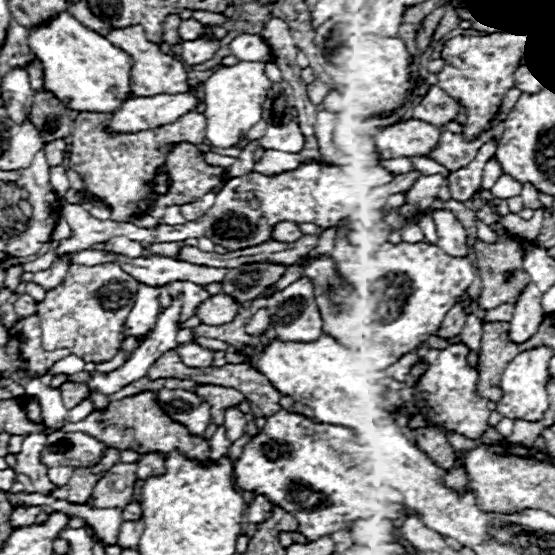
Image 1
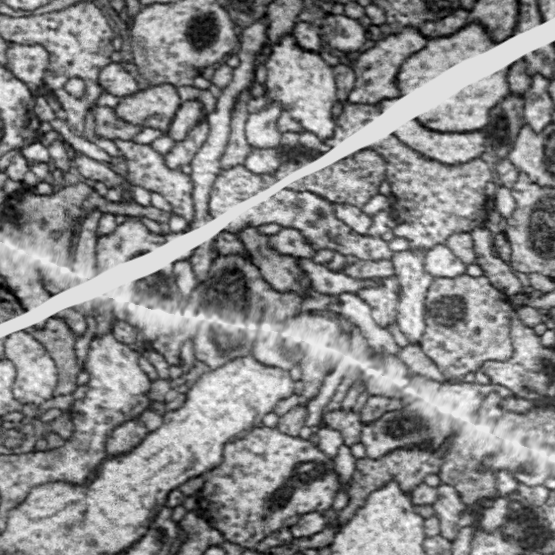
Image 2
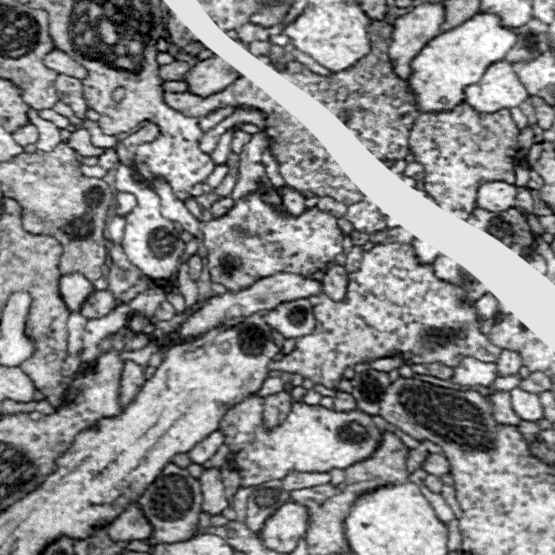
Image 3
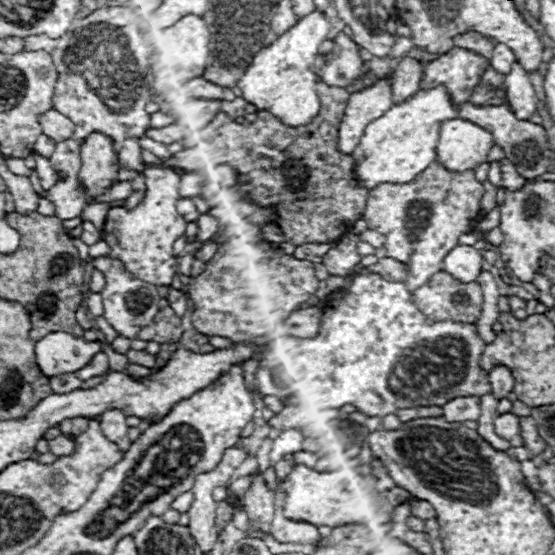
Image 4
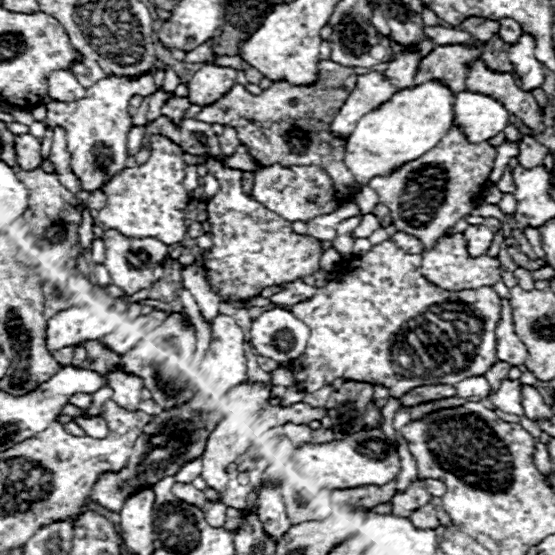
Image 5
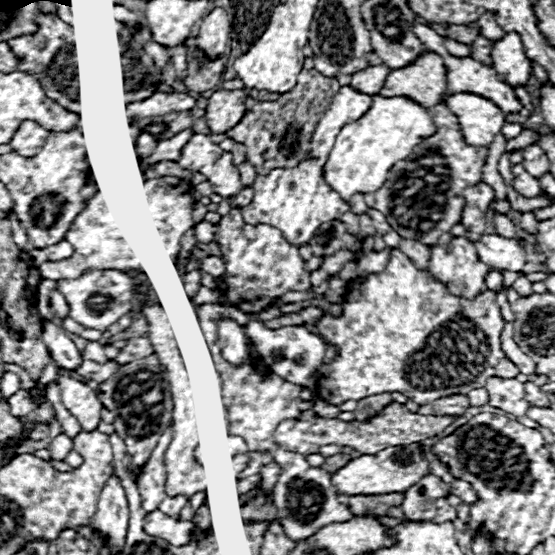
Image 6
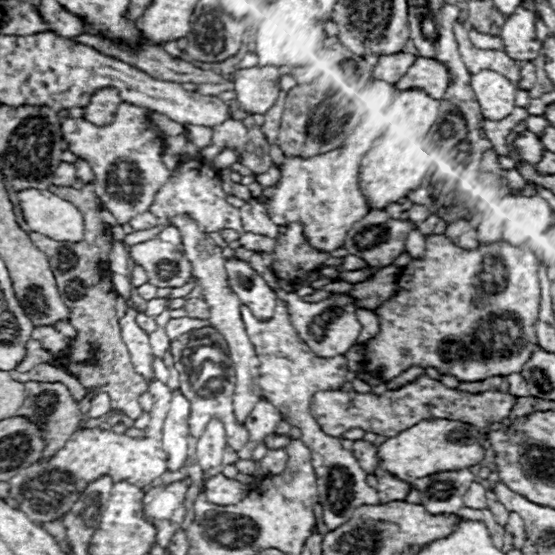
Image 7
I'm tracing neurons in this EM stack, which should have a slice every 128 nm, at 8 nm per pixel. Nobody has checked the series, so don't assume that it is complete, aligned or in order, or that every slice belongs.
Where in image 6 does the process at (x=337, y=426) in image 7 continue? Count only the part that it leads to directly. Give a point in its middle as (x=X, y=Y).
(x=394, y=426)

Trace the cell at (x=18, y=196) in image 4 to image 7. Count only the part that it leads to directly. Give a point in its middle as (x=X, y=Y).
(x=66, y=176)

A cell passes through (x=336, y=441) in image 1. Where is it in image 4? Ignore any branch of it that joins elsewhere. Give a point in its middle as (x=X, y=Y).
(x=343, y=497)

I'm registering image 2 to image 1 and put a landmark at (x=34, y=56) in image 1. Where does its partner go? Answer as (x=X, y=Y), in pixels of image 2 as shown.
(x=519, y=70)

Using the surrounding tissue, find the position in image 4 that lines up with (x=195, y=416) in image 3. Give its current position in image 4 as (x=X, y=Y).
(x=180, y=474)

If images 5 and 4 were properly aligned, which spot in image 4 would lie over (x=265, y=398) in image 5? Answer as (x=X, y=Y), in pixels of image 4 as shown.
(x=265, y=435)

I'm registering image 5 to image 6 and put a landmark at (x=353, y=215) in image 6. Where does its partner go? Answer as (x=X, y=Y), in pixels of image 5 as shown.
(x=359, y=209)

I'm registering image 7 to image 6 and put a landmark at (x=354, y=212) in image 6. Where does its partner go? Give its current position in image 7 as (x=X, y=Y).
(x=394, y=208)

